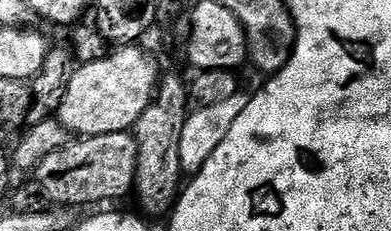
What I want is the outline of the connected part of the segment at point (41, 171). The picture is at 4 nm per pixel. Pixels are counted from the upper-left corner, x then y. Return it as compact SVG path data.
M131 132L80 137L69 140L68 144L56 149L54 155L46 155L46 159L42 159L42 163L34 171L34 181L53 206L96 205L99 201L116 201L119 197L126 196L127 193L129 196L136 184L137 167L138 147L136 146L136 138Z

